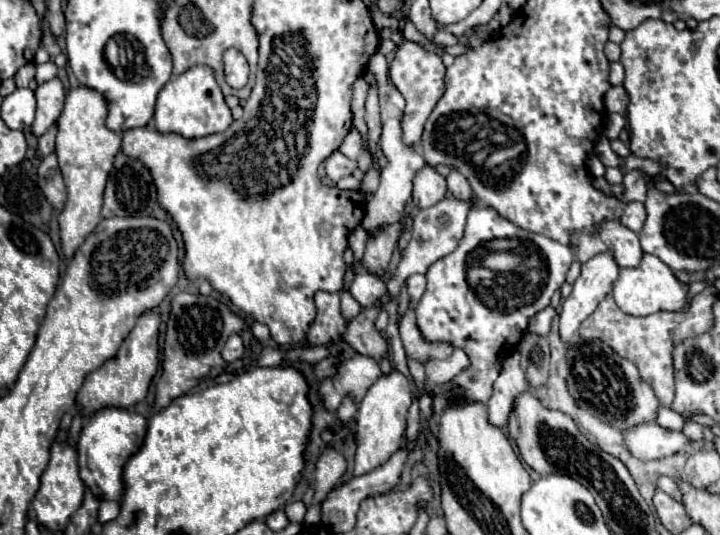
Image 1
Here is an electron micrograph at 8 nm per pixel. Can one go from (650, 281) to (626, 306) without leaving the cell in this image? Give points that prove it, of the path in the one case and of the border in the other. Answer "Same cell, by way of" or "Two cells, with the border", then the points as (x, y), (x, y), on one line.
Same cell, by way of (636, 292)

